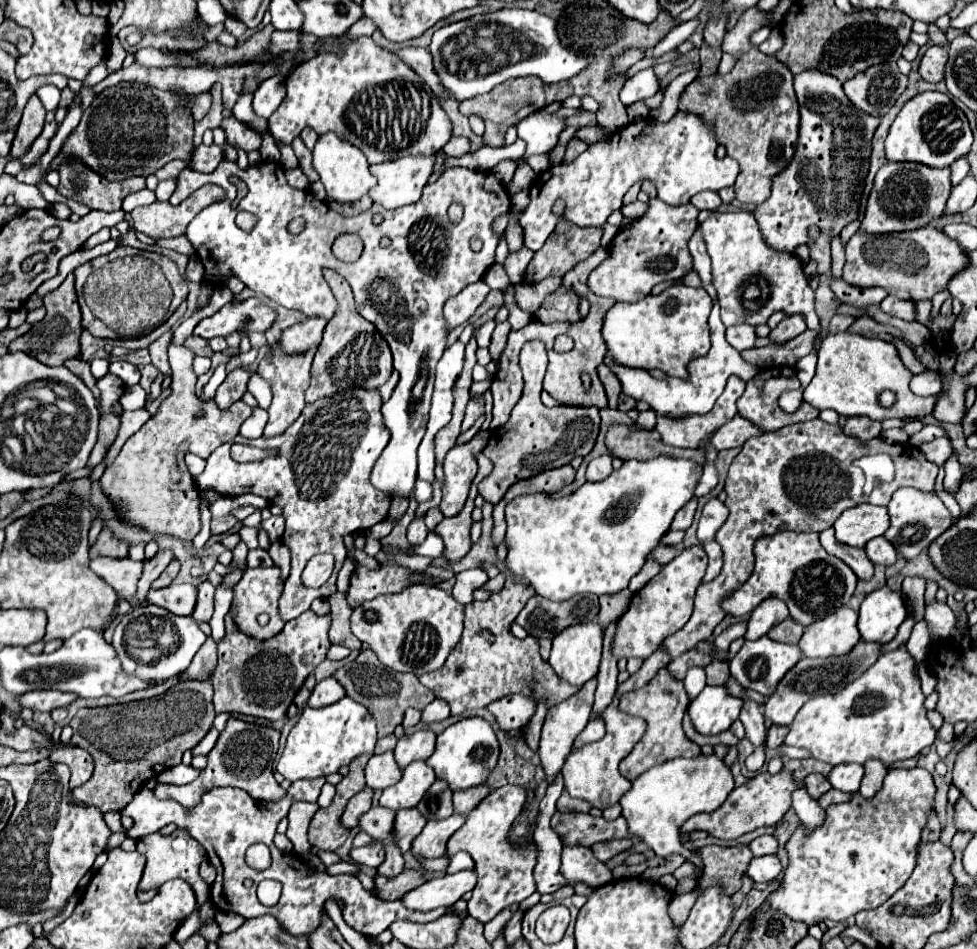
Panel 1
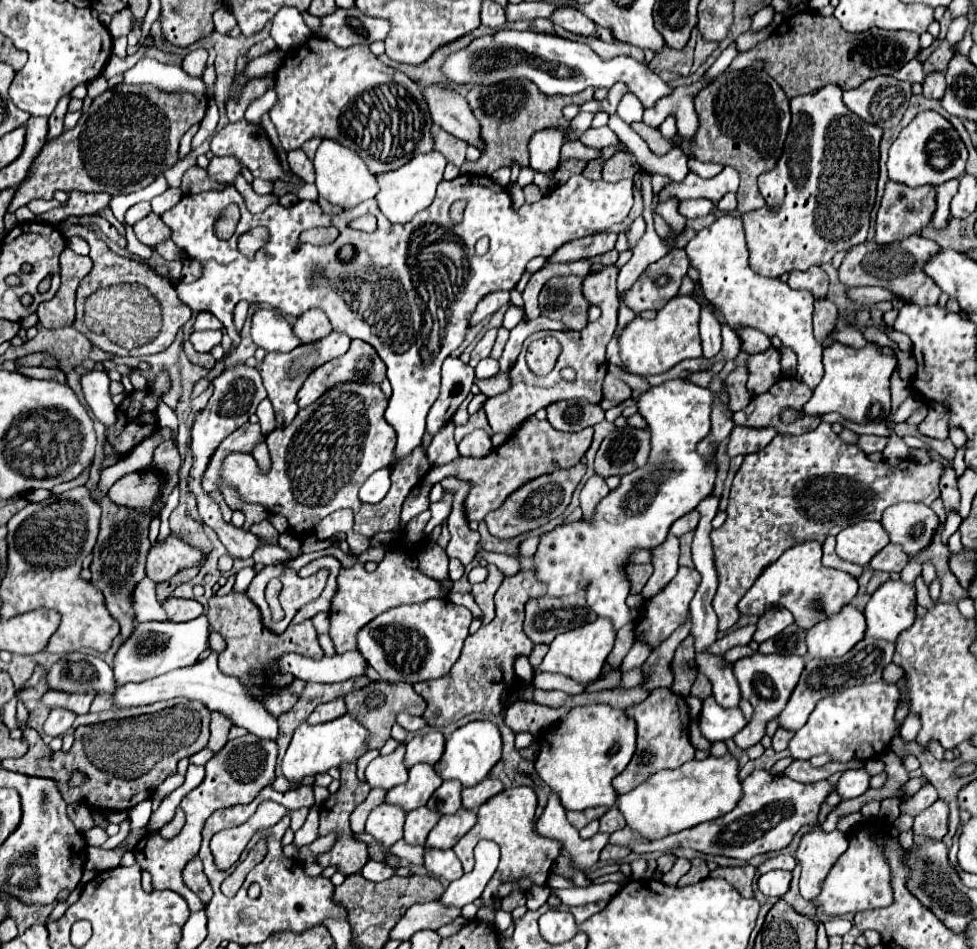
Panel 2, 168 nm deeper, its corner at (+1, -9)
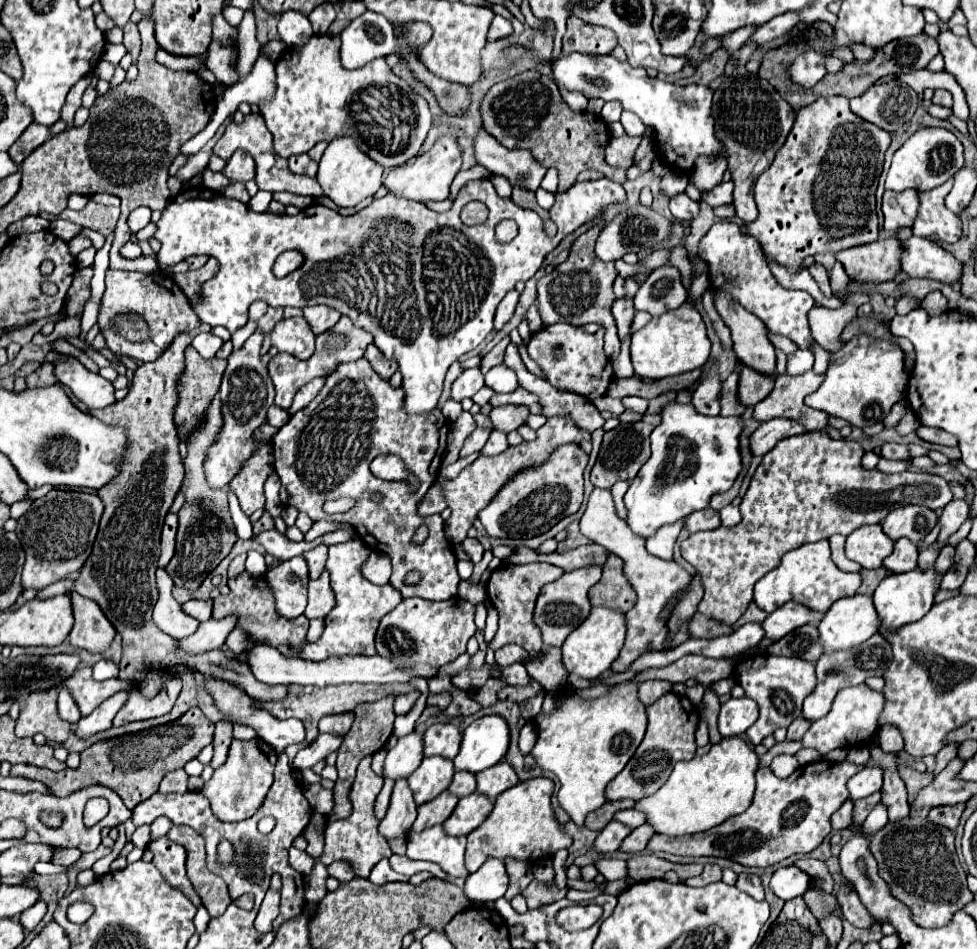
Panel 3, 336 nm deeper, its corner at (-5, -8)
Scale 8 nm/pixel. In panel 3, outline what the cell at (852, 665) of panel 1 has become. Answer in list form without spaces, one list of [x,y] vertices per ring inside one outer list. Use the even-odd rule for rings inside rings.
[[[876,633],[872,635],[872,639],[868,639],[868,643],[862,643],[860,647],[854,647],[850,651],[836,651],[836,653],[822,653],[818,663],[816,663],[816,687],[812,691],[812,695],[808,695],[804,699],[804,707],[802,707],[802,717],[808,721],[816,721],[820,717],[824,717],[830,711],[832,699],[836,697],[836,693],[844,687],[852,687],[852,685],[860,685],[870,677],[882,677],[884,671],[888,669],[892,661],[892,645],[888,645],[888,639],[884,639],[884,635]]]

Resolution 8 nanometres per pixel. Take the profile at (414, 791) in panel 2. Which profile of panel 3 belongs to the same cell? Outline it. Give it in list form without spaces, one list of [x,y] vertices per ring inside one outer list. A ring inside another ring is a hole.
[[[426,757],[420,767],[408,777],[408,787],[414,793],[414,803],[422,805],[430,799],[438,797],[448,789],[454,777],[454,765],[450,759],[442,757]]]

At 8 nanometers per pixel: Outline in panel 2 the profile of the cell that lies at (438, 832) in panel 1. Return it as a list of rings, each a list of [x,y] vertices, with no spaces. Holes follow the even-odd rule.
[[[460,808],[456,814],[446,814],[430,830],[428,848],[452,848],[476,824],[476,810]]]

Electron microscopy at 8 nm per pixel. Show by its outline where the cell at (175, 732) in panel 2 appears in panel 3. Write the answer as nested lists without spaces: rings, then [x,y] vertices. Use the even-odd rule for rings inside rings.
[[[192,707],[180,719],[176,719],[176,723],[150,727],[146,731],[124,735],[120,739],[96,741],[94,745],[90,745],[80,753],[78,769],[48,771],[44,767],[38,769],[26,763],[18,763],[12,765],[10,773],[42,781],[52,789],[56,797],[68,797],[90,785],[104,785],[116,791],[128,809],[134,809],[138,803],[146,801],[158,791],[158,785],[166,777],[166,773],[182,769],[186,761],[198,757],[198,753],[212,743],[212,735],[214,735],[214,723],[208,721],[198,707]]]

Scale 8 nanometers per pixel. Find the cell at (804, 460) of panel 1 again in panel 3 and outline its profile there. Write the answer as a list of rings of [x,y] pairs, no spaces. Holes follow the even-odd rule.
[[[824,431],[792,435],[776,443],[776,447],[762,457],[758,469],[750,479],[750,487],[742,497],[740,503],[742,523],[734,527],[718,527],[712,531],[692,533],[686,541],[682,541],[682,557],[698,569],[704,587],[704,599],[700,601],[698,611],[718,623],[734,625],[748,609],[748,603],[752,601],[754,583],[762,579],[768,571],[776,569],[784,553],[804,543],[830,539],[834,533],[850,535],[862,525],[882,523],[884,517],[896,507],[916,503],[936,511],[952,501],[952,491],[944,477],[916,471],[902,471],[896,475],[888,475],[878,469],[868,471],[860,463],[862,455],[864,449],[860,447],[858,441],[832,439]]]

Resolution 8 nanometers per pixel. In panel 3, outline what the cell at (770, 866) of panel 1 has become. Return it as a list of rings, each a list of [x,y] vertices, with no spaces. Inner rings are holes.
[[[780,867],[772,873],[770,889],[776,897],[788,901],[792,897],[800,897],[810,889],[810,875],[800,871],[798,867]]]

